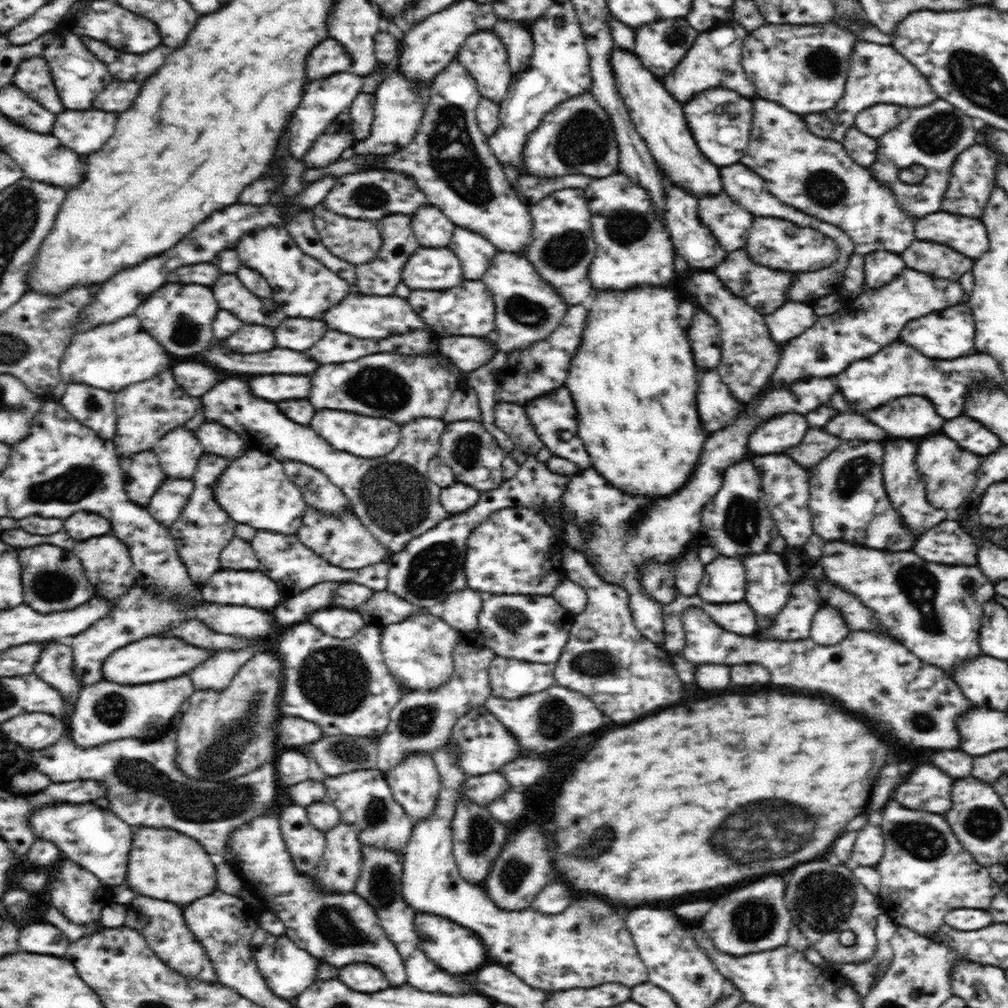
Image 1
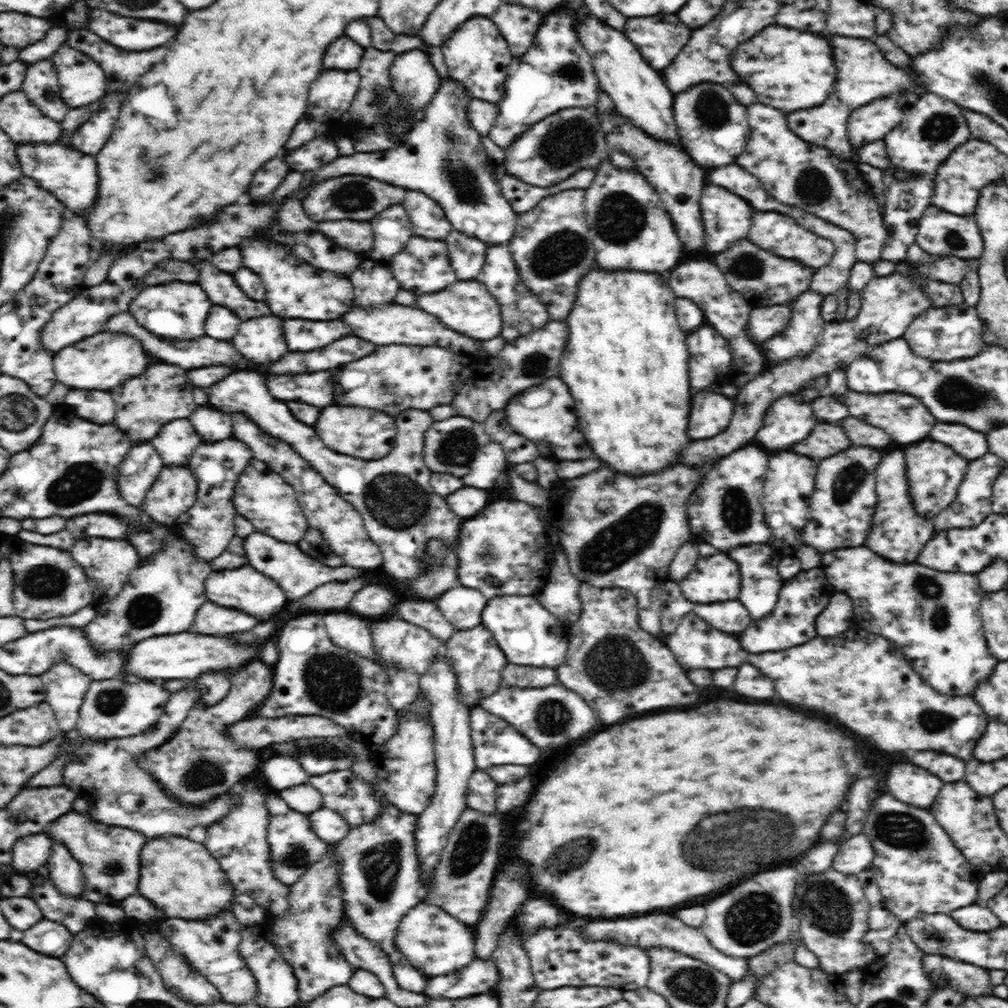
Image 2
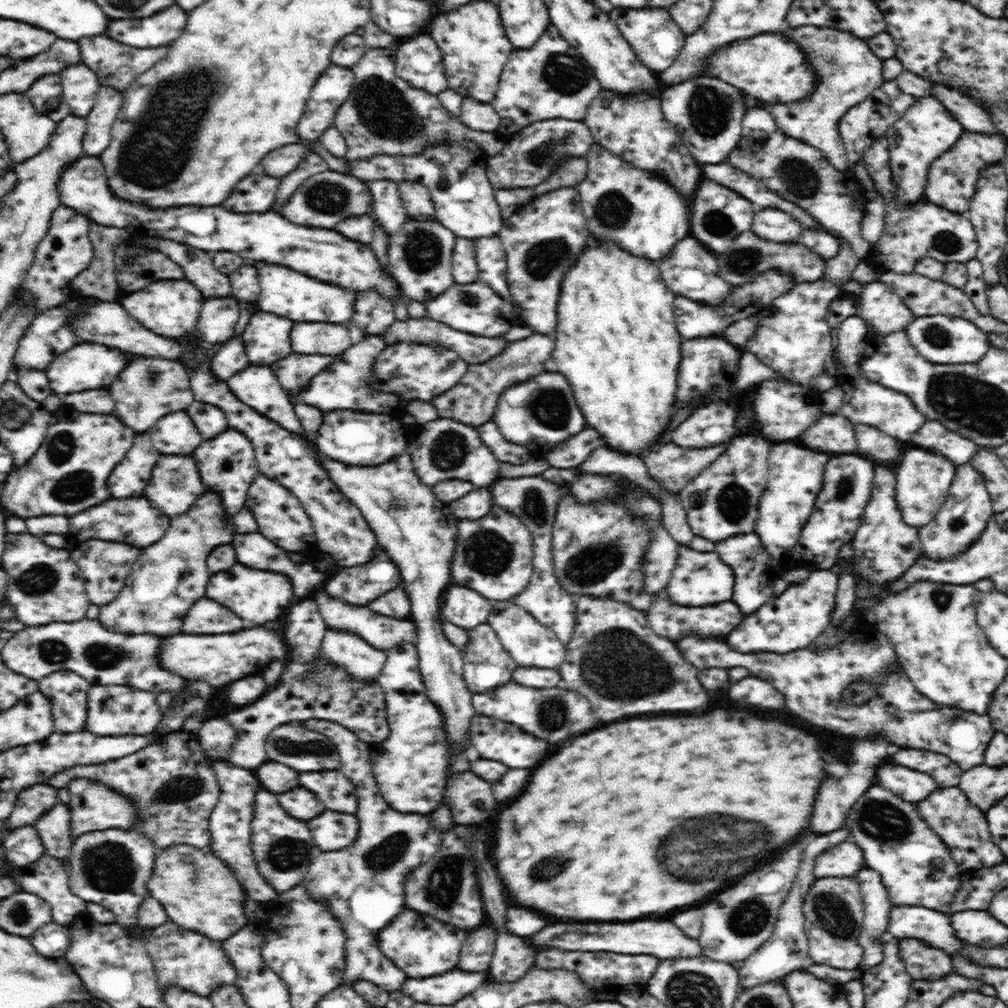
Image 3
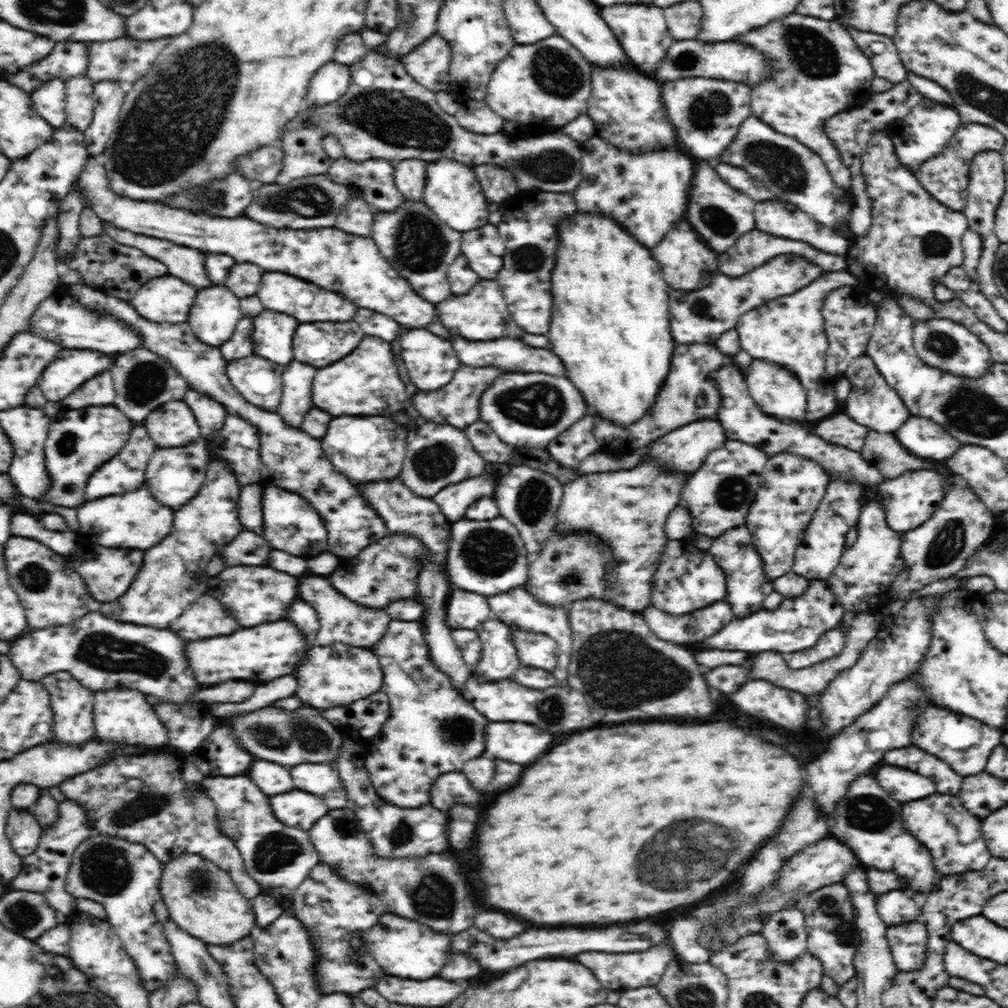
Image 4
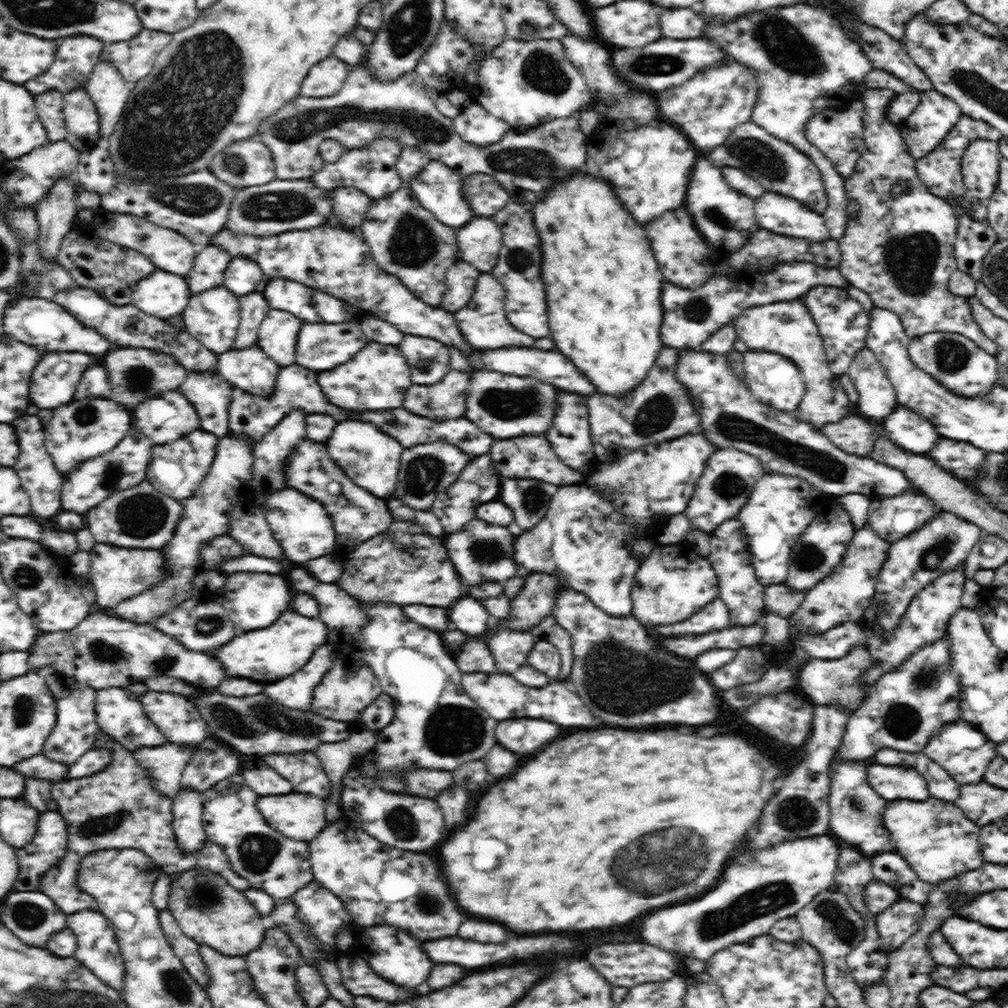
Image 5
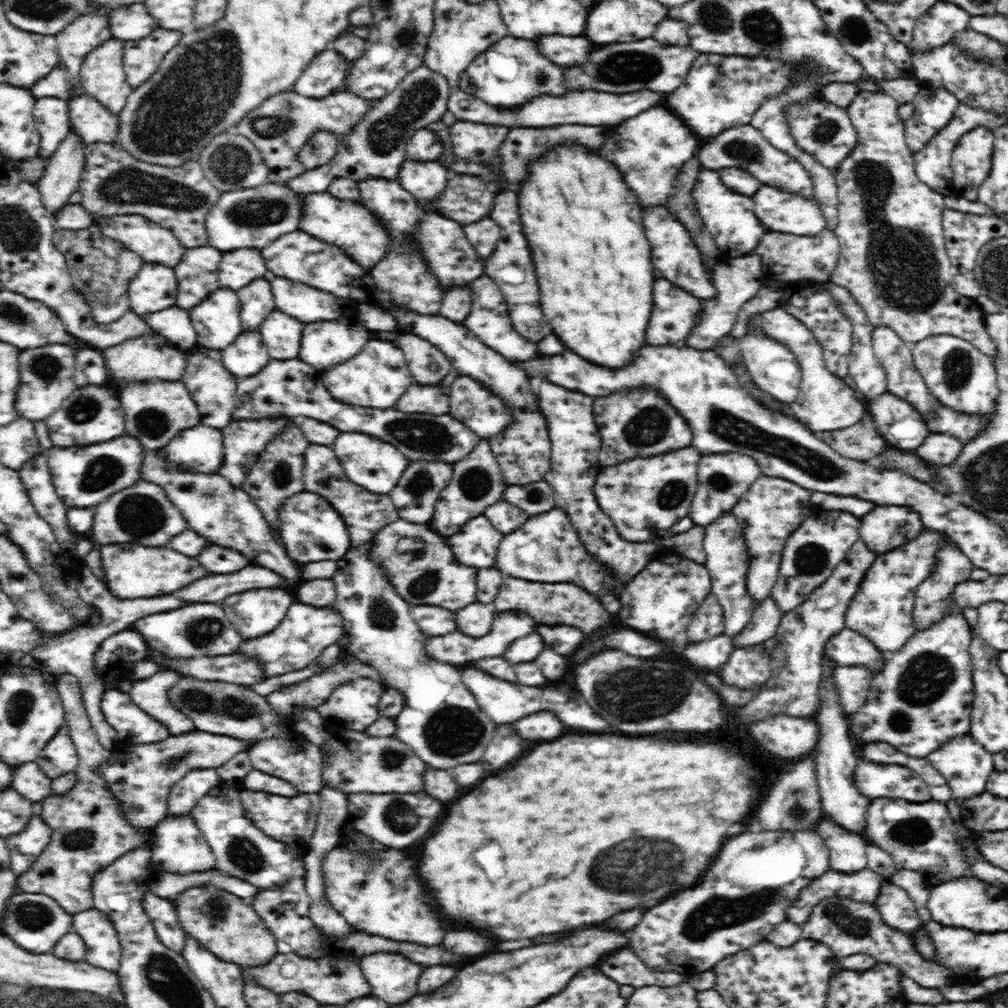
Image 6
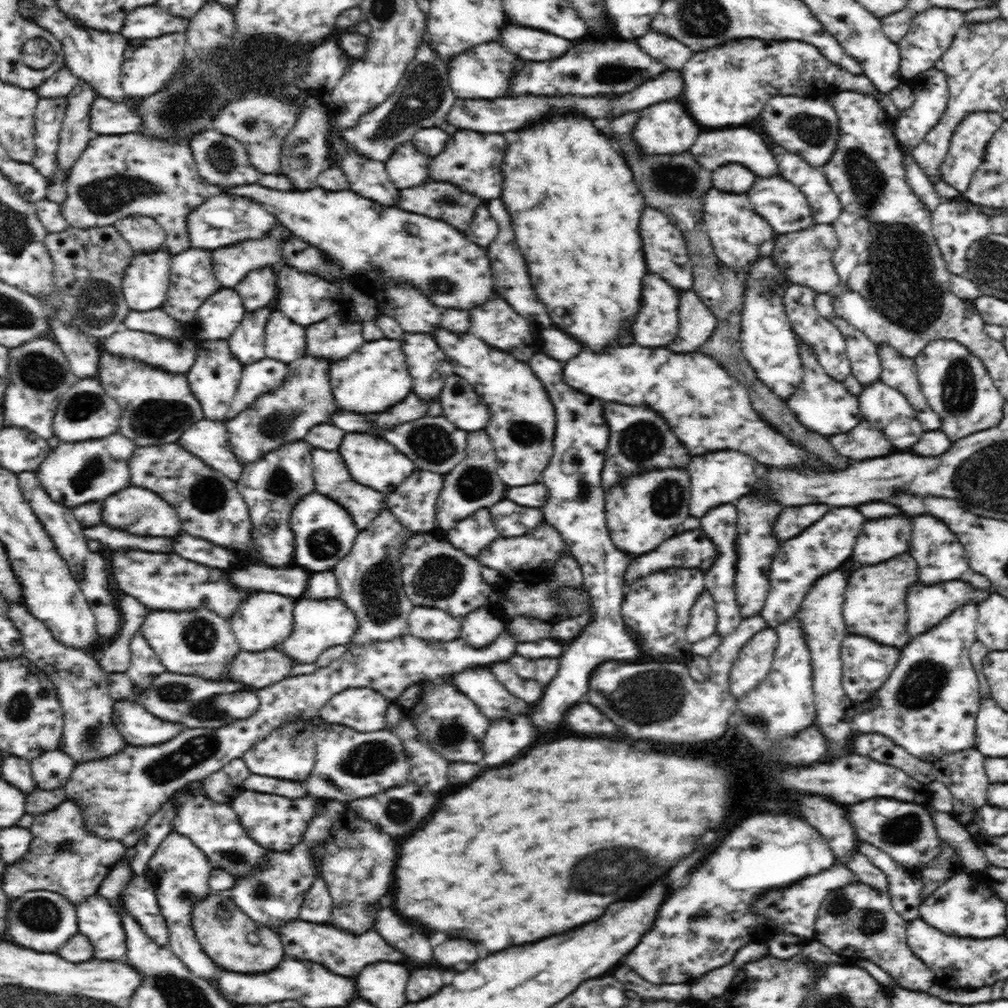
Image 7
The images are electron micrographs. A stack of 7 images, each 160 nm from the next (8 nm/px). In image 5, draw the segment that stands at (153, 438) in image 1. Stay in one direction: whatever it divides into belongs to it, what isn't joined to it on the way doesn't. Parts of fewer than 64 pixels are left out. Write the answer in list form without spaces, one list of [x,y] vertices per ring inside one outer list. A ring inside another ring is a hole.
[[[120,348],[112,350],[104,356],[104,368],[110,374],[112,382],[112,400],[116,400],[122,407],[134,408],[143,400],[156,398],[166,390],[178,389],[189,373],[170,354],[156,352],[148,348]]]

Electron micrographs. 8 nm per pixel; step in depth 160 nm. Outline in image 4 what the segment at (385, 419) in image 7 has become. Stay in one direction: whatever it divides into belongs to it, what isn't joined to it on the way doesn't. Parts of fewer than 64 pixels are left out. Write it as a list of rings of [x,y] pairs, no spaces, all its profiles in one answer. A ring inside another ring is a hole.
[[[461,364],[454,373],[452,380],[441,389],[426,392],[417,389],[418,392],[412,398],[412,406],[418,410],[421,418],[426,418],[426,421],[436,422],[438,424],[451,424],[452,426],[463,429],[466,425],[480,421],[480,397],[485,391],[485,388],[502,373],[506,372],[493,366],[474,368]]]

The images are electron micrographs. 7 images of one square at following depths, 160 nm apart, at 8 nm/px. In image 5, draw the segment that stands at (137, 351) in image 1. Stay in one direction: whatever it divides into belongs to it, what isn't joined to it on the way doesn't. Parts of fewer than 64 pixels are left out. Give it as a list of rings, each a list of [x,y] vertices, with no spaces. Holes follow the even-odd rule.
[[[43,352],[42,360],[33,368],[31,383],[29,386],[29,404],[35,404],[39,410],[58,408],[62,404],[68,404],[73,400],[74,392],[78,388],[82,372],[94,362],[94,356],[82,354],[82,352],[70,352],[62,356],[54,356],[54,352]],[[66,372],[70,372],[70,380],[62,378]]]

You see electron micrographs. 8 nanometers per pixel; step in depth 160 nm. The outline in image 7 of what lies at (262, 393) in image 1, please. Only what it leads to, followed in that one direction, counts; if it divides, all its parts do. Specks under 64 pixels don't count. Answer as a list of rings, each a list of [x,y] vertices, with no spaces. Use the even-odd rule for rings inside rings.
[[[374,340],[360,346],[358,352],[352,352],[344,360],[331,363],[330,384],[336,398],[336,404],[346,412],[370,414],[384,412],[390,404],[402,402],[412,392],[413,382],[408,374],[408,366],[398,340]]]

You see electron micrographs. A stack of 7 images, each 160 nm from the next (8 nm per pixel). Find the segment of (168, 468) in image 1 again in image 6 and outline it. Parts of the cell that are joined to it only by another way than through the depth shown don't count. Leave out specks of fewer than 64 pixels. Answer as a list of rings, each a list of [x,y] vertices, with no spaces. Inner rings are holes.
[[[180,380],[131,382],[116,388],[121,411],[125,418],[125,434],[140,441],[148,450],[164,448],[180,431],[200,424],[200,413],[190,391]]]

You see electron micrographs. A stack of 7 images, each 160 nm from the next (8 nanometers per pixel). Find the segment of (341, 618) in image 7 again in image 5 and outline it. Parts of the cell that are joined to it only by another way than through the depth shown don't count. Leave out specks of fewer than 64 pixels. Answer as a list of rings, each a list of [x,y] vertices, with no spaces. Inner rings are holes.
[[[284,612],[270,628],[246,632],[236,636],[230,644],[216,650],[216,658],[226,666],[230,676],[250,678],[254,682],[272,682],[283,680],[298,672],[312,658],[313,652],[326,643],[328,627],[319,618],[306,618],[296,612]]]

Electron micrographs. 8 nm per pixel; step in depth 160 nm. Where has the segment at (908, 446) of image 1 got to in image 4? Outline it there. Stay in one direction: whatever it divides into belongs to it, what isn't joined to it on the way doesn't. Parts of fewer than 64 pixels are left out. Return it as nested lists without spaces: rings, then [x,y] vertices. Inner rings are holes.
[[[873,500],[866,502],[861,508],[859,520],[856,524],[857,538],[850,548],[846,548],[841,557],[840,564],[826,579],[826,585],[831,588],[838,603],[846,611],[860,613],[860,602],[864,596],[870,594],[882,594],[889,590],[892,580],[906,567],[906,561],[902,561],[902,534],[892,530],[886,522],[883,504]]]

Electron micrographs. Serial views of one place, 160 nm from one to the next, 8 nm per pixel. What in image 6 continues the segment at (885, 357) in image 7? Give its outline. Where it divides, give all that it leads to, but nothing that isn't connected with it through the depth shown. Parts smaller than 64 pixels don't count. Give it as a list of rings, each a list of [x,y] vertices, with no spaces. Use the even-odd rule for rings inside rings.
[[[887,326],[873,328],[872,345],[875,355],[886,373],[887,391],[899,396],[902,400],[908,400],[924,416],[924,420],[926,420],[926,424],[928,424],[928,428],[932,430],[932,433],[944,432],[950,434],[950,436],[956,436],[957,439],[964,438],[964,440],[968,440],[975,437],[993,419],[995,413],[988,414],[988,416],[962,414],[936,400],[928,390],[922,375],[917,371],[912,358],[912,346],[905,344],[891,328]]]

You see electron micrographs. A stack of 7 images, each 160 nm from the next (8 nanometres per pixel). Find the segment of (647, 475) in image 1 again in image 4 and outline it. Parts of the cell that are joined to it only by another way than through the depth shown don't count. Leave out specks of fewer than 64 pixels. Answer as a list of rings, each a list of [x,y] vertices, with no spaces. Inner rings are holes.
[[[576,212],[557,230],[560,248],[556,250],[556,268],[552,272],[554,306],[548,340],[566,366],[566,377],[582,392],[586,404],[604,418],[628,426],[642,418],[654,404],[677,345],[670,330],[670,286],[656,260],[650,258],[650,250],[616,220],[610,220],[600,212]]]

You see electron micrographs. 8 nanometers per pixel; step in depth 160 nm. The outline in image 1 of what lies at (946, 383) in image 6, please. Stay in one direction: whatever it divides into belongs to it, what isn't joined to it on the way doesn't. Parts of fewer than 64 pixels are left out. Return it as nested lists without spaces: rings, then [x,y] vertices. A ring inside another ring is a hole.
[[[962,301],[948,308],[940,309],[938,312],[911,320],[900,332],[898,340],[916,348],[918,352],[922,352],[928,358],[952,360],[977,352],[974,342],[974,322],[968,303]]]

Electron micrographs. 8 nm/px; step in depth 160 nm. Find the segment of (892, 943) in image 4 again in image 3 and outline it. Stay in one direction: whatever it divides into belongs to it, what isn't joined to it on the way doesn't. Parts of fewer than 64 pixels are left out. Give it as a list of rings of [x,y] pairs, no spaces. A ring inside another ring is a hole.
[[[916,938],[899,939],[899,955],[906,972],[914,979],[938,980],[955,973],[948,953]]]

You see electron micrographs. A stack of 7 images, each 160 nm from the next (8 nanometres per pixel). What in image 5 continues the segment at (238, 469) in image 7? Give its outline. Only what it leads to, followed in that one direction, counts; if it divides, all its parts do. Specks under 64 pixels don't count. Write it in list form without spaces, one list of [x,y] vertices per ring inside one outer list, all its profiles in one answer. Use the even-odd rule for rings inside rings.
[[[198,429],[190,432],[188,436],[183,436],[180,440],[172,441],[172,444],[154,446],[152,464],[148,464],[148,480],[158,491],[176,500],[182,501],[192,497],[214,462],[218,443],[216,435]],[[156,456],[160,456],[162,460],[156,460]],[[156,462],[160,462],[160,464],[156,464]]]

